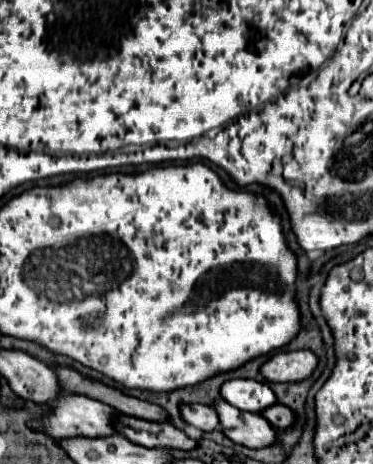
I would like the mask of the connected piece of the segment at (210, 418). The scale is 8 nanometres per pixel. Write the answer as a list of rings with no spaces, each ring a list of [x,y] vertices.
[[[183,405],[181,419],[201,431],[213,431],[219,425],[219,419],[209,405]]]

